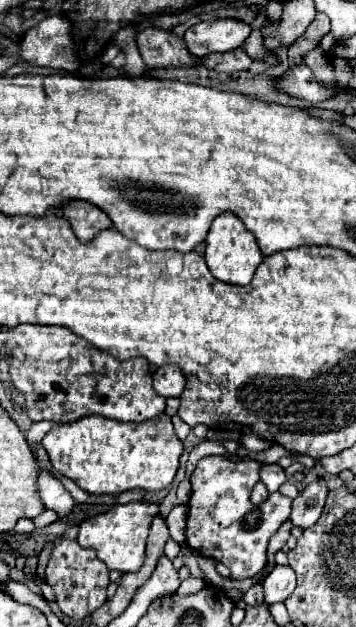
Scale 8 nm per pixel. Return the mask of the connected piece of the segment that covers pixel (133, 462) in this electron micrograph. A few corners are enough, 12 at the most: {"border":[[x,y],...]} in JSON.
{"border":[[167,414],[87,416],[41,440],[89,494],[169,488],[183,444]]}

